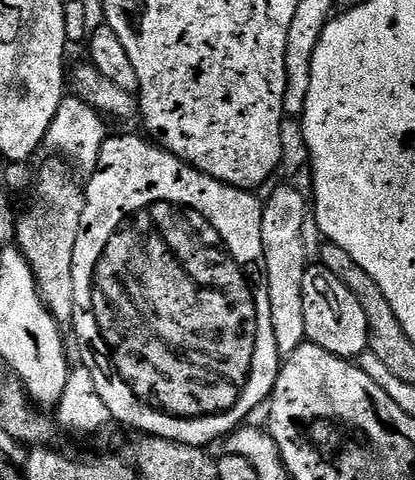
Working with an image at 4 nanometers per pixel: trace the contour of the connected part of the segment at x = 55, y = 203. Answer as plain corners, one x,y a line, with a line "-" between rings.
50,158
37,173
33,187
34,199
27,211
18,216
16,244
31,265
35,275
39,292
42,295
47,308
60,326
67,327
74,322
76,301
75,281
75,255
76,246
79,244
80,233
83,229
83,213
86,207
86,192
68,176
66,167
60,158

